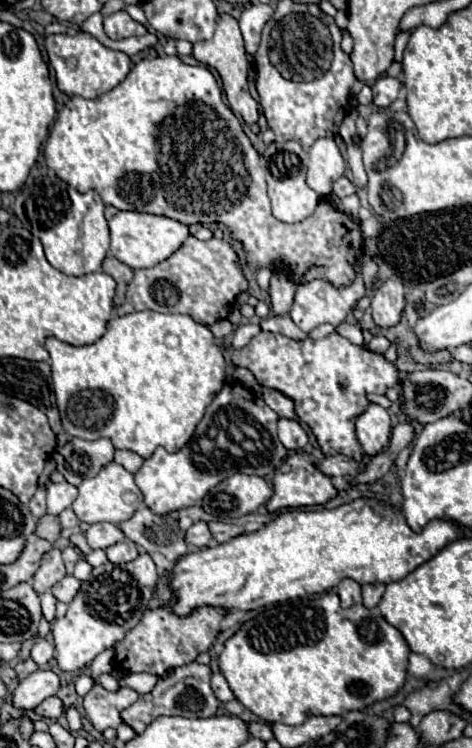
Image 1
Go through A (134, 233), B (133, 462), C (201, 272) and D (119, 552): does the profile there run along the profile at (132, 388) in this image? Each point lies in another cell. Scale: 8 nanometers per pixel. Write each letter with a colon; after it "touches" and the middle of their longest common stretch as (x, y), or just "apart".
A: apart
B: touches (131, 451)
C: touches (164, 313)
D: apart

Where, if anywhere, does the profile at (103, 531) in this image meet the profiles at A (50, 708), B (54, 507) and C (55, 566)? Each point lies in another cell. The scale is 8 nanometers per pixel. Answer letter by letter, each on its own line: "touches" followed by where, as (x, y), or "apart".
A: apart
B: apart
C: apart

